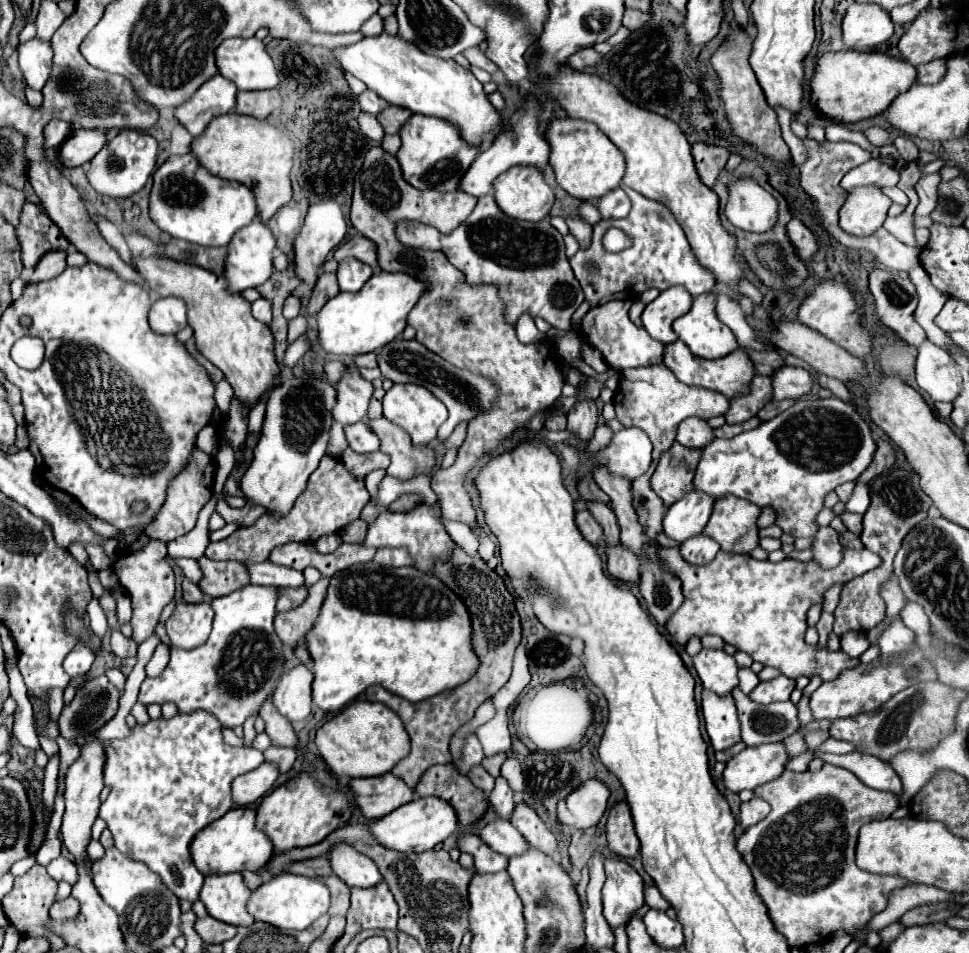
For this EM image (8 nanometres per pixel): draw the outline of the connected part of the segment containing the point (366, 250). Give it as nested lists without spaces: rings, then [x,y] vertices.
[[[354,236],[352,240],[344,242],[336,252],[334,252],[334,260],[342,262],[346,258],[356,258],[368,266],[372,266],[374,270],[378,270],[378,262],[376,262],[376,246],[374,242],[368,242],[368,238],[362,236]]]

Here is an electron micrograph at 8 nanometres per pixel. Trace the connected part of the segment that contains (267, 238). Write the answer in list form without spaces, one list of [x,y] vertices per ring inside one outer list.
[[[252,222],[250,226],[238,230],[232,242],[228,244],[228,262],[226,262],[228,288],[236,292],[244,292],[246,288],[256,288],[264,284],[274,272],[274,258],[272,258],[274,250],[276,250],[276,236],[270,232],[266,224]]]

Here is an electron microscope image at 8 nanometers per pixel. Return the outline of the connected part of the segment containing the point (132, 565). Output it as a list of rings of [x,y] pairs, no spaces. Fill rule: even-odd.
[[[150,540],[142,550],[138,552],[128,552],[122,554],[116,562],[114,562],[114,572],[118,574],[120,584],[128,590],[130,598],[132,598],[132,640],[136,644],[142,644],[146,638],[150,638],[154,634],[154,628],[160,620],[160,614],[164,610],[164,606],[168,606],[174,600],[174,572],[168,564],[167,546],[159,540]]]

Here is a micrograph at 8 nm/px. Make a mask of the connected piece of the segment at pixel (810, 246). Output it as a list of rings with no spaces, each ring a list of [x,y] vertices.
[[[796,218],[790,220],[786,230],[788,230],[788,238],[790,238],[792,246],[796,248],[800,260],[808,260],[818,250],[818,244],[816,244],[812,232],[800,220],[796,220]]]

